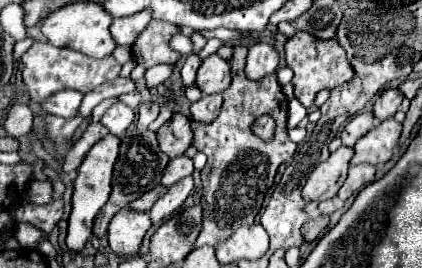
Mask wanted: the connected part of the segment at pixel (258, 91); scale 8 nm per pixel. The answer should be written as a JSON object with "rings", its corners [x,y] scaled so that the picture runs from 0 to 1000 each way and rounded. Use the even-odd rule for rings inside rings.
{"rings":[[[562,164],[543,224],[552,306],[528,343],[528,396],[514,448],[505,448],[500,463],[453,455],[462,500],[457,545],[491,582],[491,612],[476,634],[481,858],[462,918],[514,918],[538,896],[566,843],[600,836],[628,716],[647,694],[656,627],[680,604],[704,552],[704,537],[690,530],[680,500],[680,366],[666,343],[656,284],[628,284],[604,306],[585,299],[576,269],[581,201],[585,172]],[[623,425],[637,425],[652,448],[652,500],[642,522],[618,522],[595,485],[600,455]]]}

